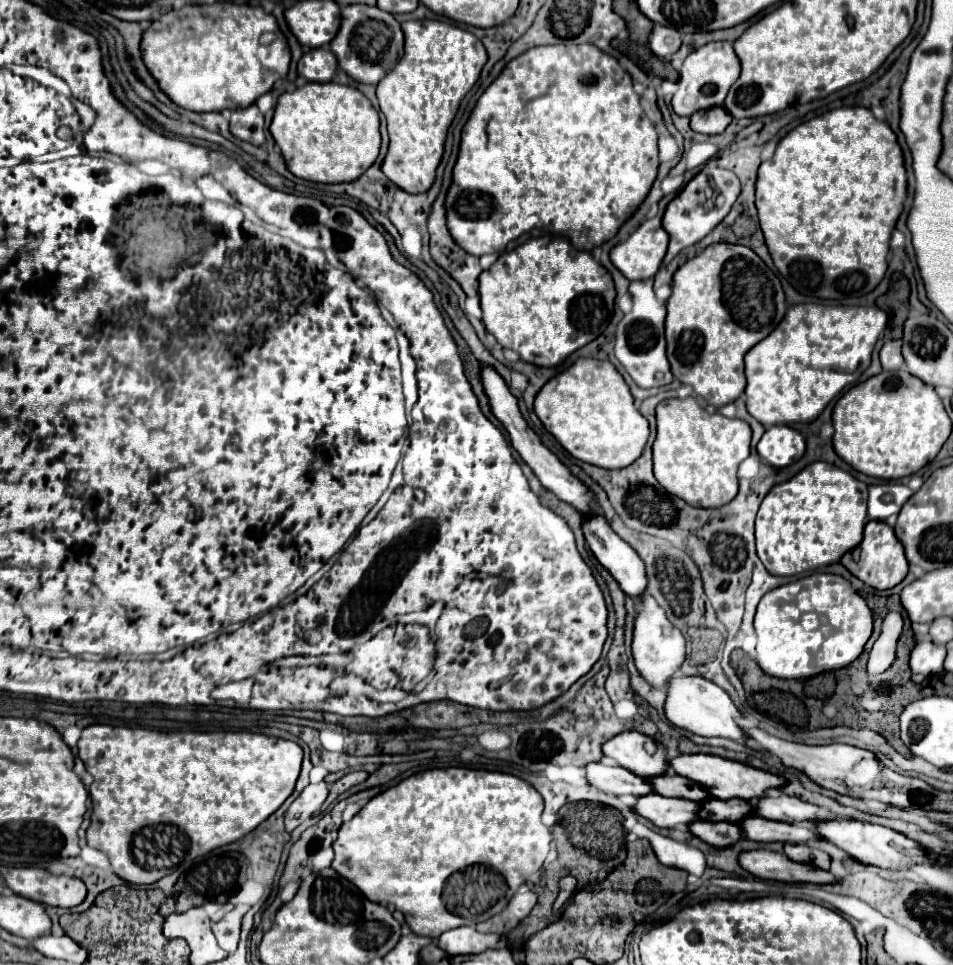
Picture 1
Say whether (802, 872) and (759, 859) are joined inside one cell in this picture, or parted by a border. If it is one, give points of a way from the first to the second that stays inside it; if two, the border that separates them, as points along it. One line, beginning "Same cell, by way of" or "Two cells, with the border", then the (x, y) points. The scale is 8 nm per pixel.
Same cell, by way of (781, 866)

